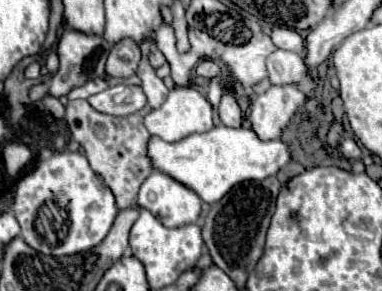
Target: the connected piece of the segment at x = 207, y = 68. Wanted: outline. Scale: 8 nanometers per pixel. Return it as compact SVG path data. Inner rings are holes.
M206 59L206 61L202 61L202 63L198 65L196 73L198 73L200 77L208 77L208 79L212 79L212 77L218 77L218 75L222 75L222 67L220 67L216 61L210 61L210 59Z

